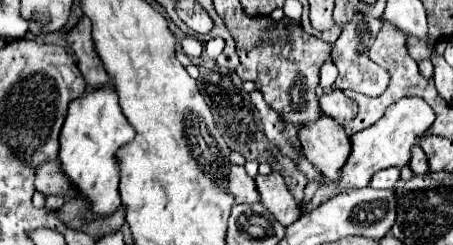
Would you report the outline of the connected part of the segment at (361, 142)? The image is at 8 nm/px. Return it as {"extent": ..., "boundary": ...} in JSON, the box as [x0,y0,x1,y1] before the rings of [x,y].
{"extent":[336,97,434,191],"boundary":[[[406,97],[396,103],[392,103],[386,109],[386,115],[374,123],[372,127],[358,131],[356,135],[350,137],[352,149],[350,155],[340,171],[340,177],[336,181],[338,191],[348,191],[348,189],[364,189],[370,185],[370,179],[374,177],[376,171],[388,169],[388,167],[404,167],[410,159],[410,149],[418,141],[418,137],[434,123],[434,111],[424,99],[420,97]]]}

